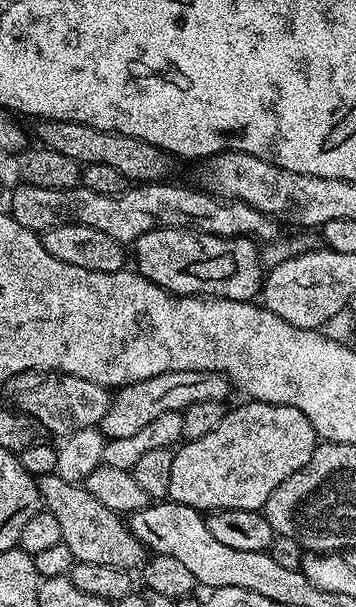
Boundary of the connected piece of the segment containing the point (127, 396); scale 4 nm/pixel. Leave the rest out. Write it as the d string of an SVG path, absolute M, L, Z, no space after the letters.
M168 371L159 373L159 377L151 377L147 381L132 383L129 387L122 387L112 396L107 413L103 417L99 428L106 440L118 439L119 437L131 437L143 429L143 425L151 425L155 417L160 417L162 413L172 411L185 412L191 405L199 401L225 401L228 400L231 384L226 375L220 371Z

